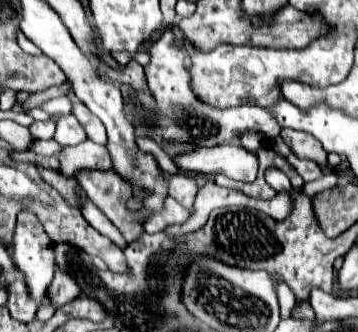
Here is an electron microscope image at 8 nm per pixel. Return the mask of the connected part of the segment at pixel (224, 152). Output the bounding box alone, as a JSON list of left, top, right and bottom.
[172,144,258,182]

